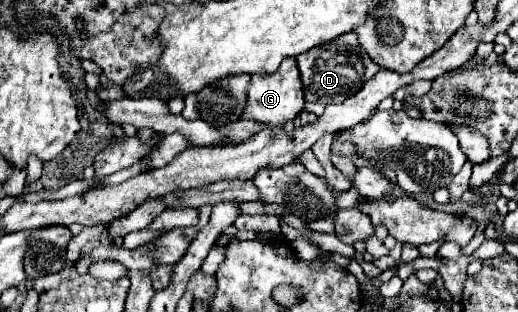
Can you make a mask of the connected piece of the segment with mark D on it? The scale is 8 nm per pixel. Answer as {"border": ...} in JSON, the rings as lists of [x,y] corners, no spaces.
{"border":[[[349,31],[329,41],[329,45],[317,45],[317,49],[309,49],[309,53],[301,53],[301,57],[297,57],[297,63],[299,63],[299,71],[303,79],[305,101],[321,103],[321,105],[339,103],[347,99],[349,95],[357,93],[381,69],[361,49],[355,31]]]}

